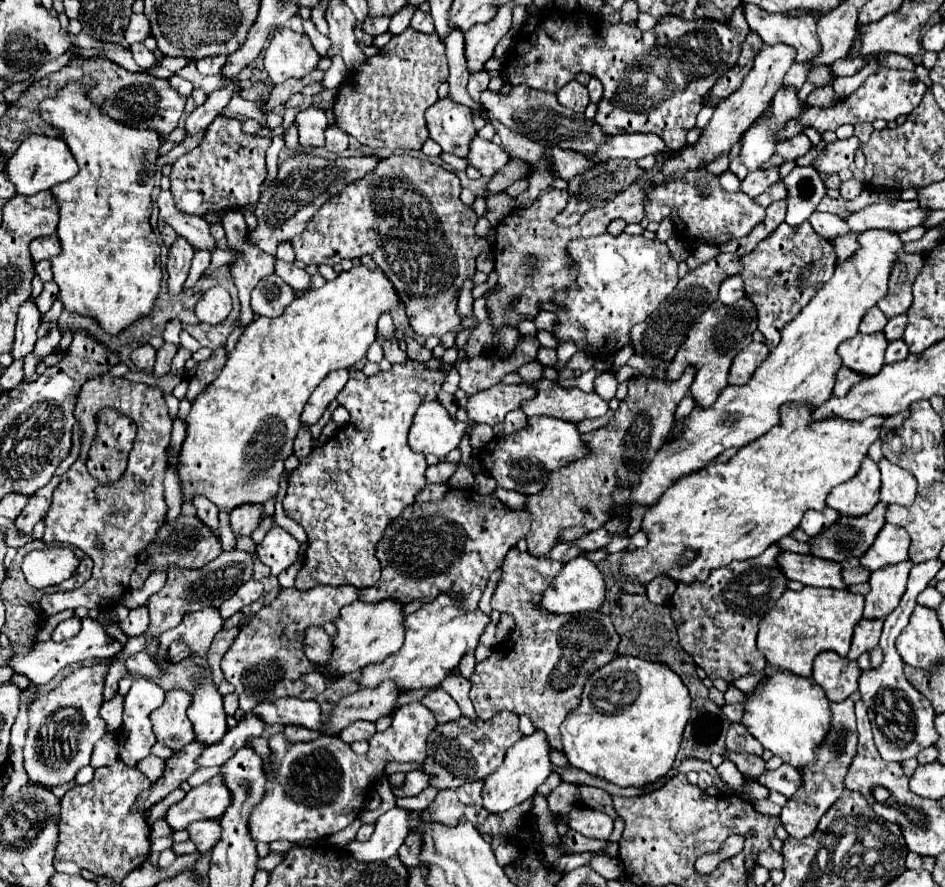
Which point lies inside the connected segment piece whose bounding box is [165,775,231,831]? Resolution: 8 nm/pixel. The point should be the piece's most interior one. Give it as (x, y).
(209, 800)

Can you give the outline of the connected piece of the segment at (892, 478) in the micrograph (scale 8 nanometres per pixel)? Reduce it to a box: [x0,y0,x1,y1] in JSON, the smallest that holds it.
[879,459,917,505]

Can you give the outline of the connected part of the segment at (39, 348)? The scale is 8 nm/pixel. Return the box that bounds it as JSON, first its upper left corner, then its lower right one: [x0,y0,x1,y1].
[33,329,61,357]

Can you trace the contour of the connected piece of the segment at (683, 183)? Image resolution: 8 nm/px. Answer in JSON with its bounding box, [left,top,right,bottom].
[641,157,765,245]

